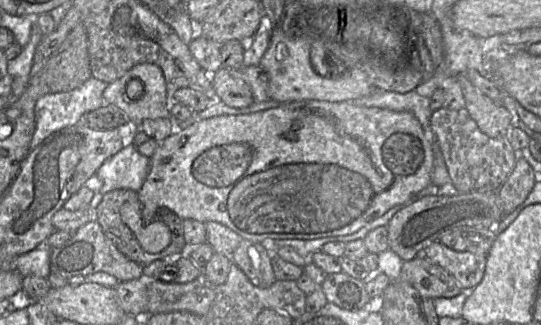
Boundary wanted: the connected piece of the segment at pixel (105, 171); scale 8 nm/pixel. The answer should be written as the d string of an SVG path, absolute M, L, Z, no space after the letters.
M133 144L124 146L106 159L97 170L102 181L102 195L116 189L130 189L138 193L148 172L150 159L138 152Z

